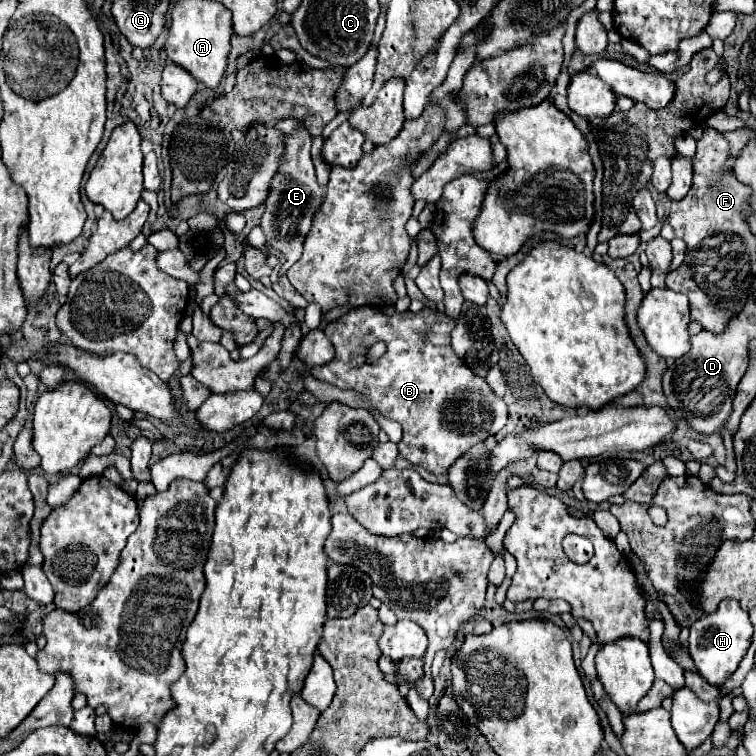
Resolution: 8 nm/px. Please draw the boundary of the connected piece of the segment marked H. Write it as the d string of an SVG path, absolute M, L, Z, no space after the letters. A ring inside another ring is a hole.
M725 599L719 603L717 611L711 615L703 615L699 621L691 625L689 637L689 653L699 669L699 675L705 677L711 685L721 687L737 669L739 661L747 653L753 637L753 625L749 621L749 613L741 609L741 605L733 599Z

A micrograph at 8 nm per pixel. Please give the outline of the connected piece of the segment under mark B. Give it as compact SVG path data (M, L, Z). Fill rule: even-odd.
M371 307L353 309L325 327L325 335L335 347L335 357L325 365L313 367L311 375L367 397L377 411L403 427L401 457L433 475L445 475L457 457L471 445L499 433L507 421L505 401L497 399L487 381L473 375L453 353L449 337L453 327L455 321L451 317L427 307L419 313L403 311L391 317ZM375 341L385 341L387 353L367 363L367 349ZM471 413L475 413L475 423L465 423L463 419L473 417Z

